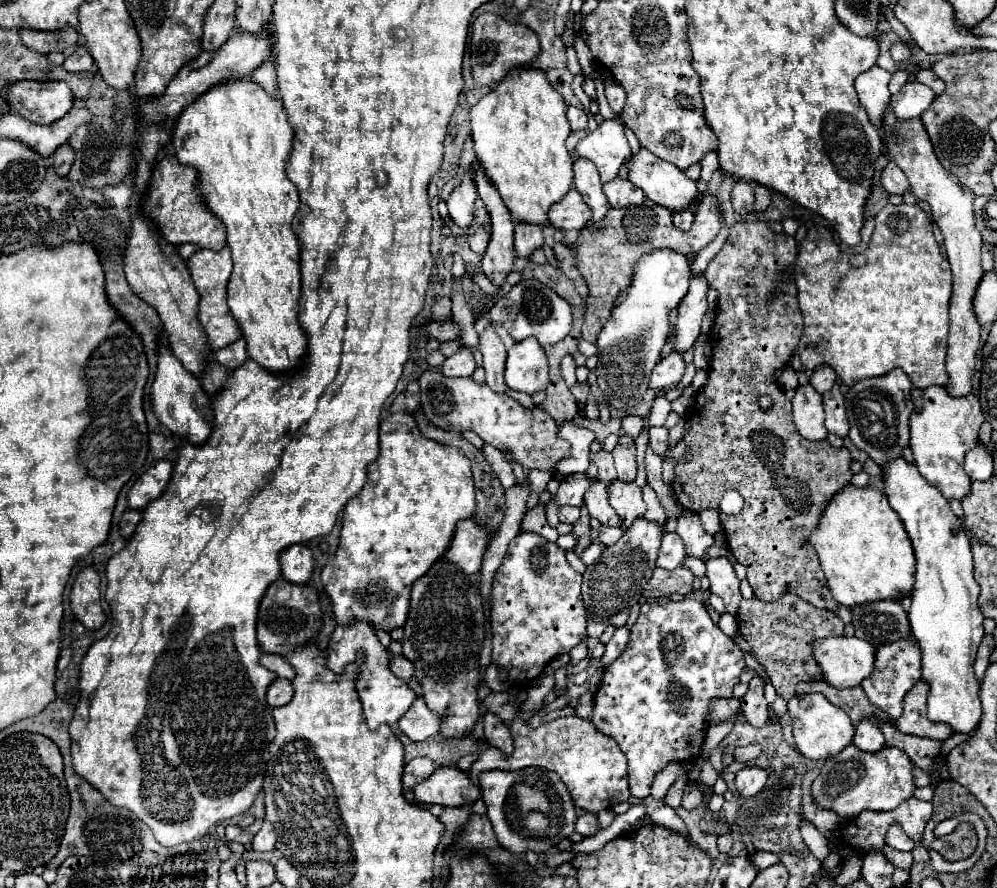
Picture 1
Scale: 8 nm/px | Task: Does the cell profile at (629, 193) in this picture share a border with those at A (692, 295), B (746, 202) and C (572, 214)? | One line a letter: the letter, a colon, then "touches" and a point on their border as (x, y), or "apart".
A: apart
B: apart
C: apart

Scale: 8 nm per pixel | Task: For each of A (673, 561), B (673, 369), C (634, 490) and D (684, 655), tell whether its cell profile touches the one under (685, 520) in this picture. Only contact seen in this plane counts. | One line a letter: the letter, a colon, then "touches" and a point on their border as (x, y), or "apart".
A: touches (683, 541)
B: apart
C: apart
D: apart

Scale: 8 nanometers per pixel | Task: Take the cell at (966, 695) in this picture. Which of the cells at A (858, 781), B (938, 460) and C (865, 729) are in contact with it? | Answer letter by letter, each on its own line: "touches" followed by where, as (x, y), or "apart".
A: apart
B: touches (930, 482)
C: apart

